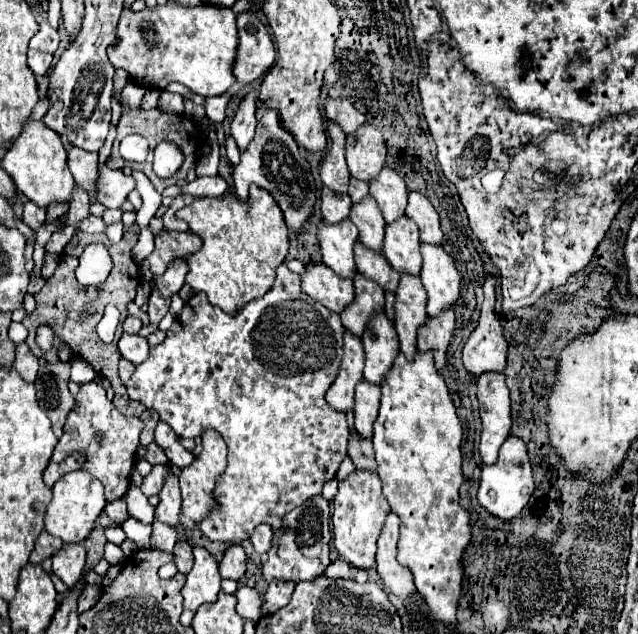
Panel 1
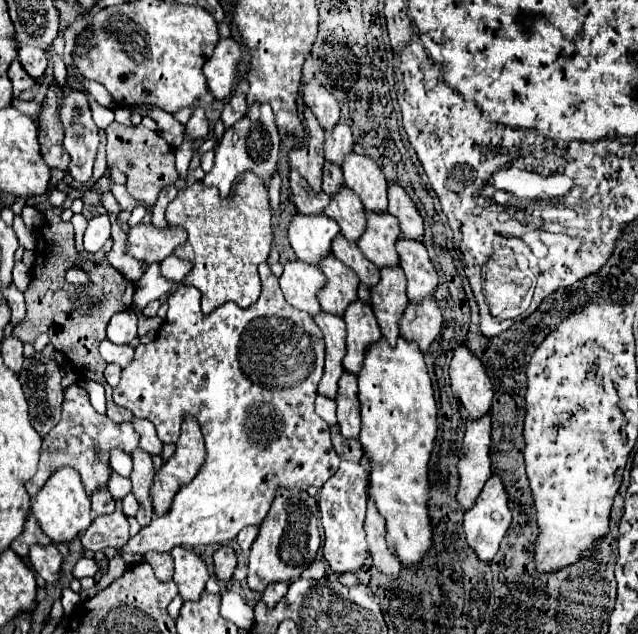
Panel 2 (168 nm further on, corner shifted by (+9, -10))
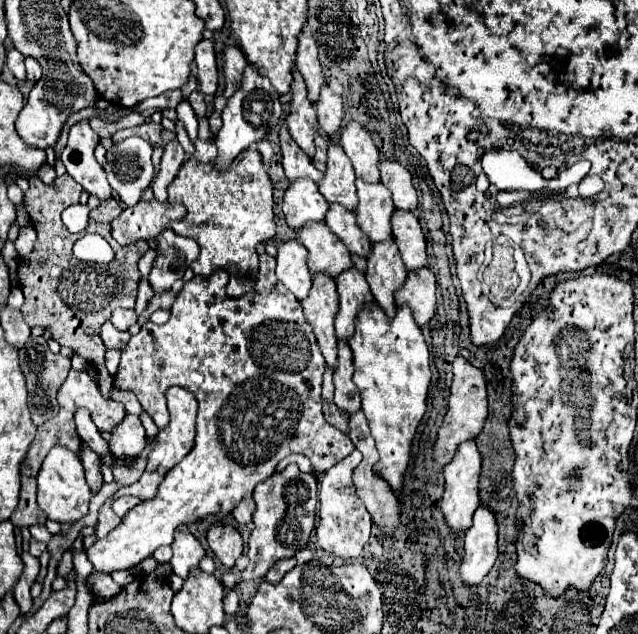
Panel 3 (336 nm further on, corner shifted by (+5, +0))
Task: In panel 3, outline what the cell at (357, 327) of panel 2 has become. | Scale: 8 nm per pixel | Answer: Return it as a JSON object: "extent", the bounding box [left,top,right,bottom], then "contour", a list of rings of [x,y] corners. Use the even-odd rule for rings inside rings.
{"extent":[335,267,373,341],"contour":[[[355,267],[347,273],[341,273],[335,283],[339,293],[339,315],[335,317],[335,331],[337,339],[349,341],[355,333],[357,313],[365,309],[365,305],[373,303],[373,295],[365,275],[359,273]]]}

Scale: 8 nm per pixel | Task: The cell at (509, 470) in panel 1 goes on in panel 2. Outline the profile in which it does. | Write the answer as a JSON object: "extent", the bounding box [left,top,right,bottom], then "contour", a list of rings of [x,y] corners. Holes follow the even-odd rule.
{"extent":[463,475,511,563],"contour":[[[493,475],[483,491],[479,493],[477,501],[475,501],[475,507],[471,511],[465,513],[465,521],[463,521],[463,531],[465,531],[465,539],[469,543],[469,547],[475,551],[477,559],[483,561],[483,563],[491,563],[497,549],[499,549],[499,543],[501,539],[505,537],[507,529],[509,529],[509,523],[511,523],[511,509],[507,507],[507,493],[503,489],[503,483],[497,475]]]}

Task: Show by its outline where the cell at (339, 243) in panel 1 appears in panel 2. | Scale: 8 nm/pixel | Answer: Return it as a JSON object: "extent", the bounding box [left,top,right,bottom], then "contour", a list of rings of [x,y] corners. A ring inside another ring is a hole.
{"extent":[289,213,339,263],"contour":[[[295,213],[291,223],[289,223],[289,243],[295,251],[295,255],[307,263],[317,263],[321,261],[323,255],[331,253],[331,241],[335,239],[335,235],[339,233],[339,225],[329,219],[327,215],[319,213],[319,215],[303,215],[303,213]]]}

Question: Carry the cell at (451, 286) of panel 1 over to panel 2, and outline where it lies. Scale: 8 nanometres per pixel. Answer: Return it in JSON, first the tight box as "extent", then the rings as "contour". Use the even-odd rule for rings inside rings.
{"extent":[395,237,437,303],"contour":[[[401,237],[395,245],[399,267],[407,275],[407,297],[411,303],[421,303],[437,287],[437,271],[433,269],[427,249],[417,239]]]}

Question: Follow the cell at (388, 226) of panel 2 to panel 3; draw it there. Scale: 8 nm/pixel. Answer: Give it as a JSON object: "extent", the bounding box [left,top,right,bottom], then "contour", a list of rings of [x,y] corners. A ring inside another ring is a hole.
{"extent":[355,181,395,243],"contour":[[[357,181],[357,197],[359,205],[355,209],[355,217],[369,241],[379,243],[393,239],[391,215],[395,213],[395,205],[391,193],[381,183]]]}

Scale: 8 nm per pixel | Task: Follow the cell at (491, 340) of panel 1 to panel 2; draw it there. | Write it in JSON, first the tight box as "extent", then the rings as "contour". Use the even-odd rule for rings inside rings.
{"extent":[449,347,491,419],"contour":[[[459,347],[453,353],[449,365],[451,391],[461,405],[461,419],[479,419],[491,409],[491,381],[485,373],[483,363],[469,353],[467,347]]]}

